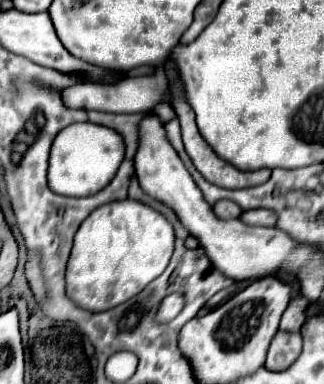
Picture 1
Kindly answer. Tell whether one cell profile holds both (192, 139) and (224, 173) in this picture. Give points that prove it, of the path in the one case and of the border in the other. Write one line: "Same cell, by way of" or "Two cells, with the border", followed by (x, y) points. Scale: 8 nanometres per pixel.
Same cell, by way of (211, 158)

